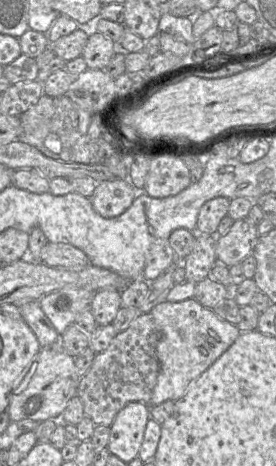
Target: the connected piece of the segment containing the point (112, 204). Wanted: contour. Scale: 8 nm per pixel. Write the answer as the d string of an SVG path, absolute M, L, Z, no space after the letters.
M112 179L97 183L90 200L100 216L107 219L115 218L132 205L137 192L128 180Z

